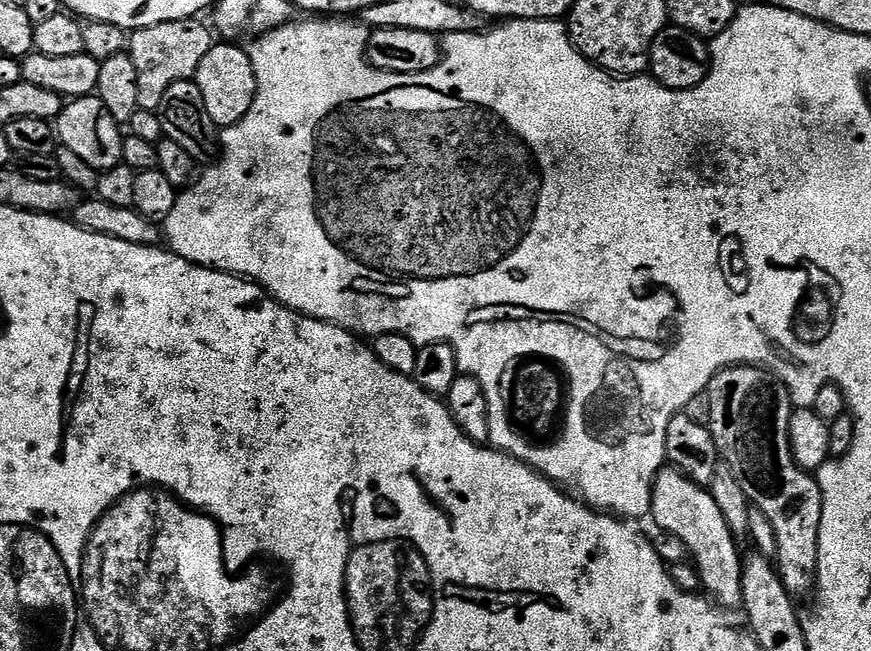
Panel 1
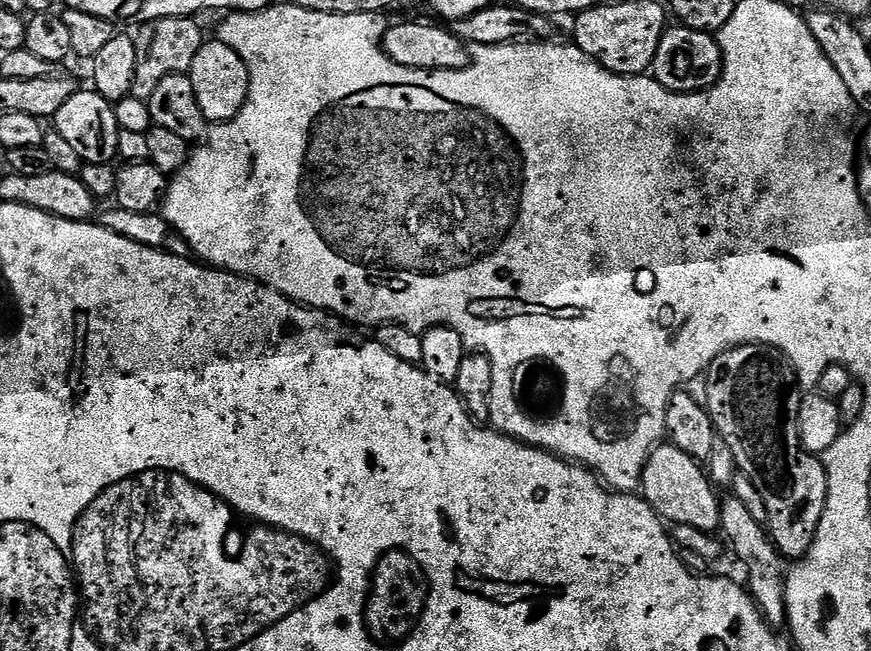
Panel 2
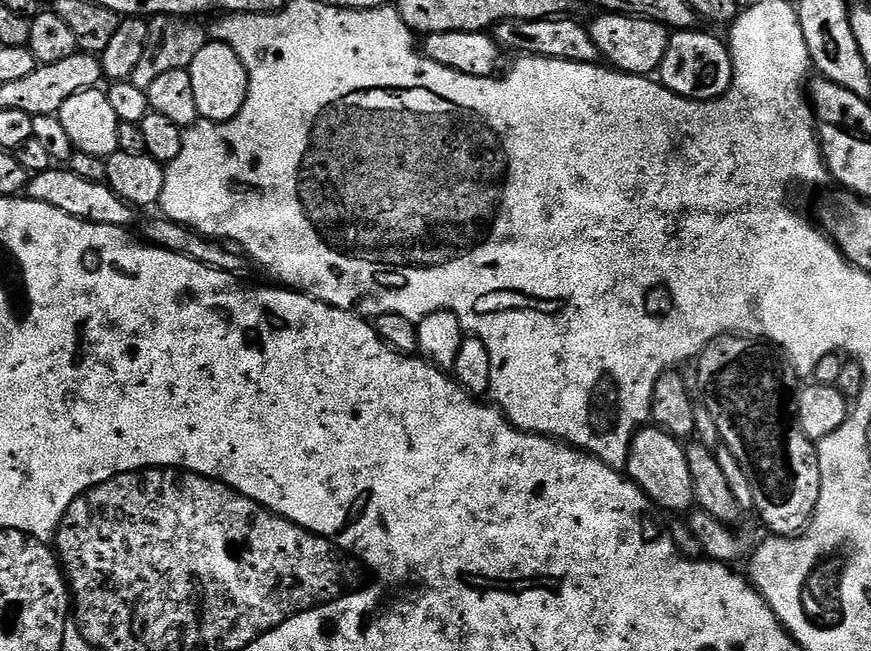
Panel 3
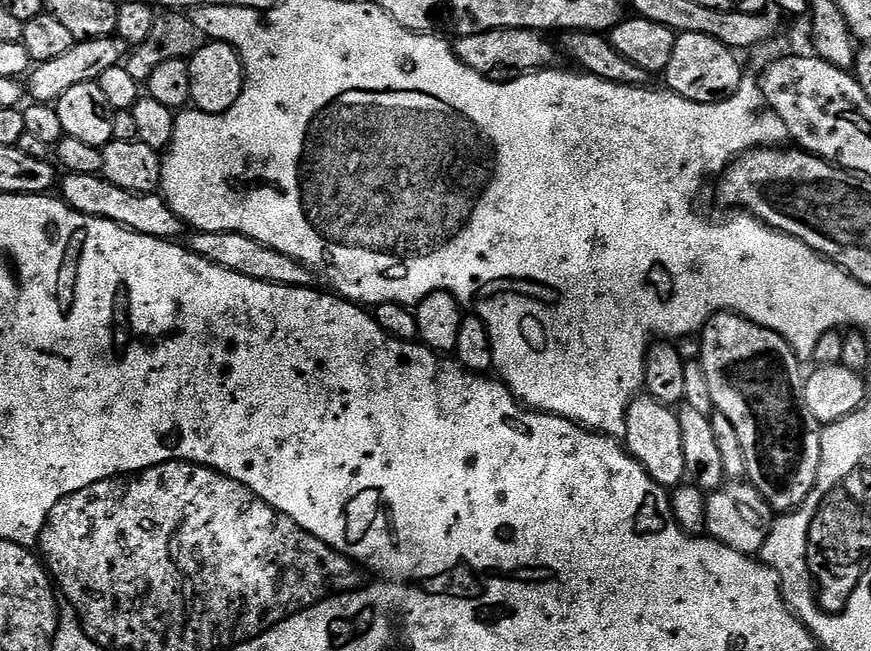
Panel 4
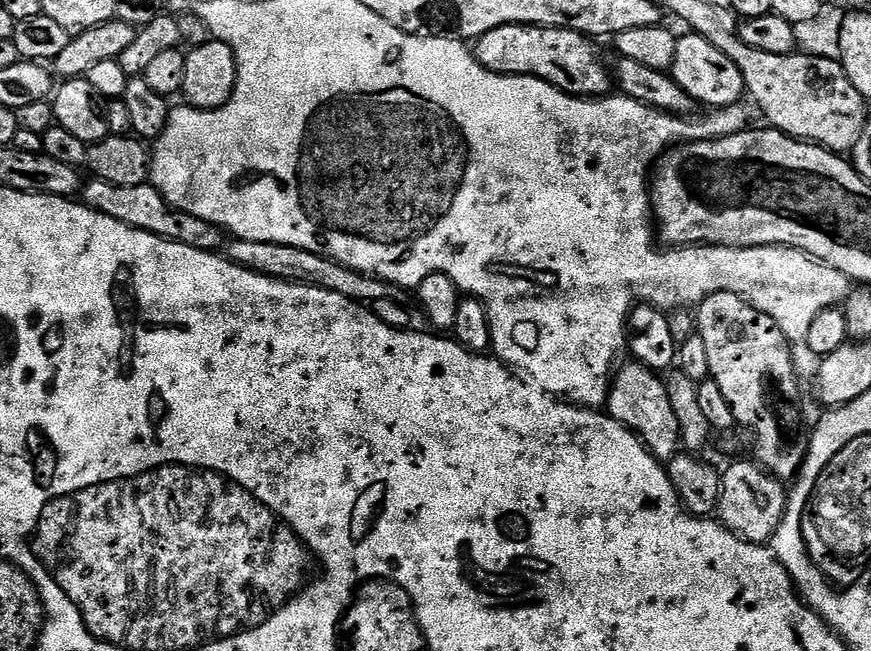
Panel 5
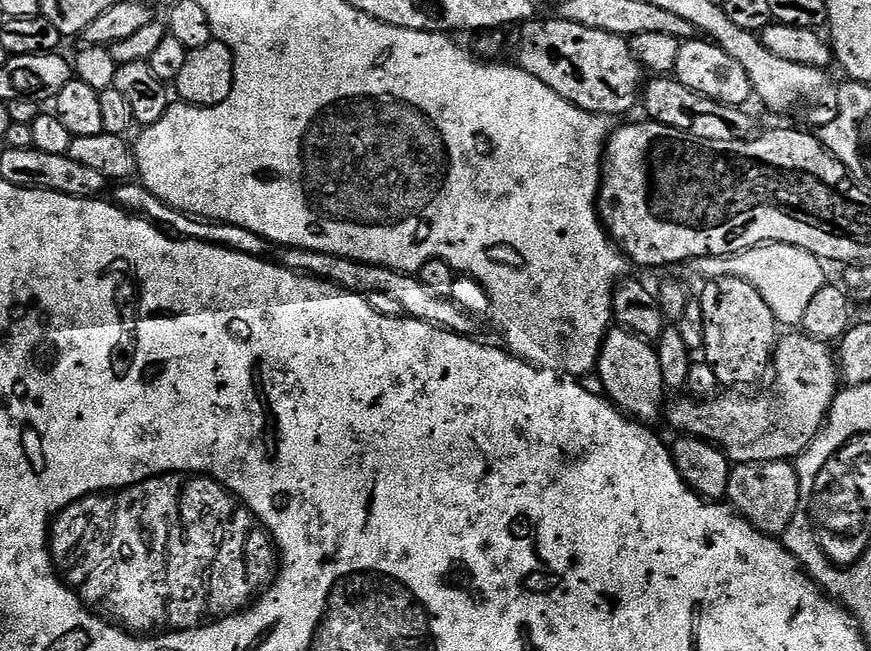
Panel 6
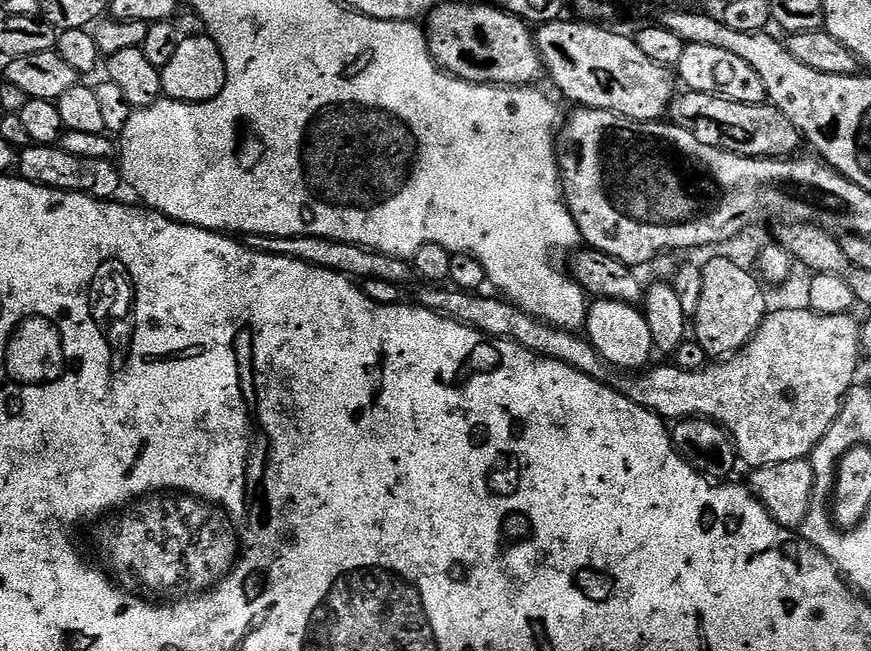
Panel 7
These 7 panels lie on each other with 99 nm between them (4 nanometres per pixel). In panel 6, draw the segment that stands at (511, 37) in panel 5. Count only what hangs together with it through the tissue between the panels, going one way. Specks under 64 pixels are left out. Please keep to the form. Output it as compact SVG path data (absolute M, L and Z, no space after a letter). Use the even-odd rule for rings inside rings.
M533 18L519 25L520 41L516 44L515 63L538 82L550 86L566 102L587 112L599 112L609 118L620 116L637 107L642 92L642 69L632 53L629 41L622 36L606 34L590 26L578 26L553 18Z

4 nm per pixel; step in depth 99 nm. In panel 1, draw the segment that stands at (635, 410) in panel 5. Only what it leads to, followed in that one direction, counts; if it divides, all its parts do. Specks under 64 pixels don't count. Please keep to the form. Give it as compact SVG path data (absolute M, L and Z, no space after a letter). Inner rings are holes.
M674 467L661 468L653 488L650 520L657 524L655 527L659 531L674 534L674 538L686 542L694 567L700 574L703 591L721 609L739 609L743 605L742 552L736 549L737 537L732 535L722 510L718 510L718 502L714 502L705 485L696 484Z

